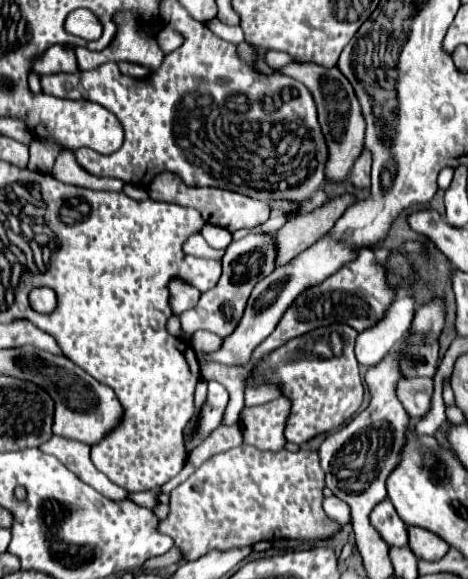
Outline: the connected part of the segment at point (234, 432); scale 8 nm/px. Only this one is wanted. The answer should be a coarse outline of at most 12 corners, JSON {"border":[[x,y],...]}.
{"border":[[239,421],[221,425],[160,491],[169,494],[211,455],[243,443]]}

